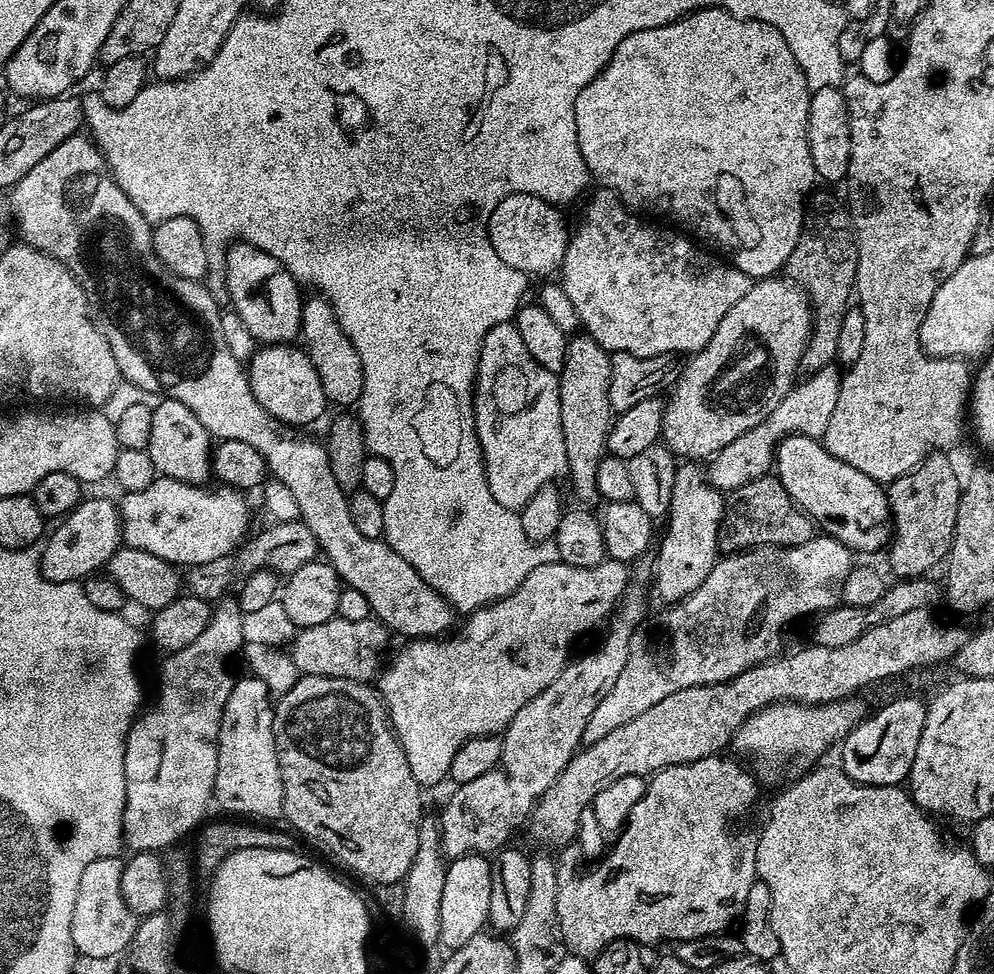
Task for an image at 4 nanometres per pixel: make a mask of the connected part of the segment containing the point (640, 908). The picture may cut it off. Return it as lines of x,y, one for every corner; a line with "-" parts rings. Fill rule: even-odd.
724,754
704,756
701,760
670,766
655,773
647,781
645,796
634,806
615,837
616,845
608,853
605,851
589,872
572,876
569,880
568,877
561,879
558,886
558,926
565,949
571,955
595,958
605,944
615,940
640,940
643,944
655,945
656,940
675,942
714,936
725,931
729,927
727,924
743,913
746,894
750,894
750,886
754,886
758,879
758,836
755,831
744,828
739,840
732,829
732,811
735,808
750,811
760,796
761,785
739,759
731,759
727,760

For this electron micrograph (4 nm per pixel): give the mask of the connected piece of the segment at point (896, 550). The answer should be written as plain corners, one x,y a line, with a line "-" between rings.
940,450
929,453
914,471
889,483
887,493
893,534
887,552
890,566
898,578
918,578
929,573
926,571
947,559
952,548
962,480
947,456

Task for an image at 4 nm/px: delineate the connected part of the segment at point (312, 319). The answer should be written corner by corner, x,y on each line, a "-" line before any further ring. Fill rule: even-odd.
312,294
309,300
307,297
303,301
303,305
299,339
304,351
308,353
310,362
314,362
314,370
318,370
318,382
322,382
326,398
333,405
355,405
359,401
364,385
362,358
358,358
358,350
354,350
350,338
346,338
334,310
323,296

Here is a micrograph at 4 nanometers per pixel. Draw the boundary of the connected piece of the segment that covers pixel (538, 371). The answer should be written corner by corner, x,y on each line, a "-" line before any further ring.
515,323
494,326
482,342
474,385
474,415
476,437
484,451
484,469
494,502
502,502
502,506
513,510
522,510
541,487
559,481
559,476
564,478
569,475
557,373
538,366
538,362
530,358
530,350
526,350
526,342
522,342
522,334
518,334

